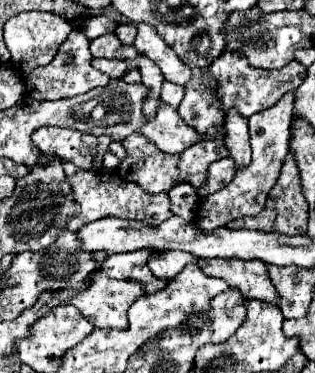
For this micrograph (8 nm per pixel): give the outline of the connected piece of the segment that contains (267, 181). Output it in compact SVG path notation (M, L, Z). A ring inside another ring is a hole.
M295 90L287 92L275 106L257 112L249 118L249 136L251 136L251 148L253 148L253 158L247 168L237 170L235 178L231 184L227 184L221 192L211 194L203 200L197 218L193 220L195 226L201 232L211 232L219 226L225 226L231 220L245 218L245 216L255 216L255 212L263 210L265 198L269 190L273 188L275 180L279 178L281 164L289 152L289 138L291 138L291 120L293 120L293 100L295 100Z

